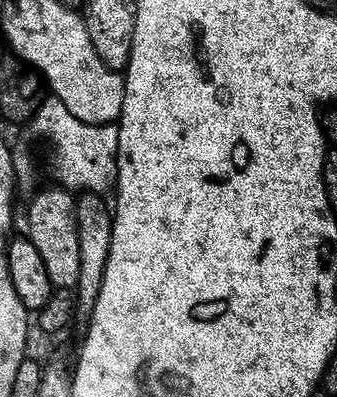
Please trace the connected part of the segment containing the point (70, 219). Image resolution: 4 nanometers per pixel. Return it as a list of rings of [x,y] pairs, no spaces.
[[[61,186],[46,188],[34,196],[30,204],[30,213],[26,220],[30,223],[28,239],[40,250],[40,258],[48,269],[48,278],[54,283],[55,289],[73,289],[78,283],[80,274],[80,242],[76,230],[75,197]]]

